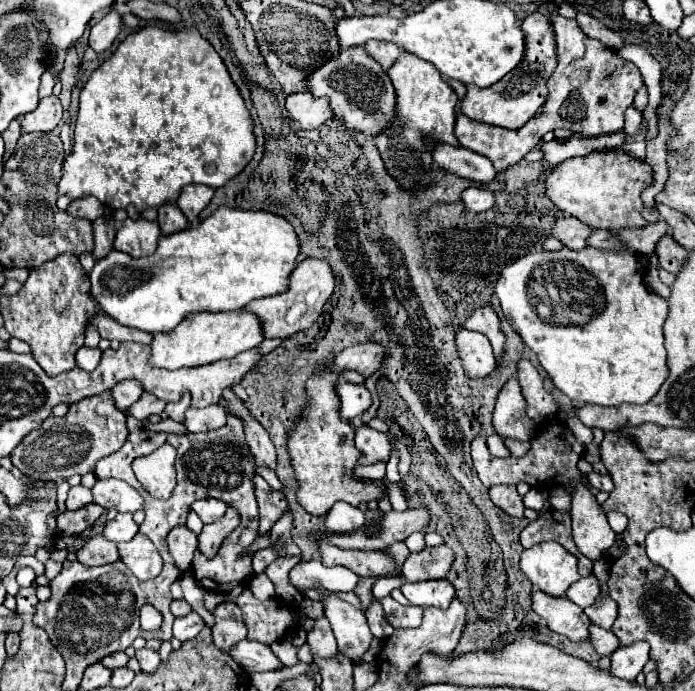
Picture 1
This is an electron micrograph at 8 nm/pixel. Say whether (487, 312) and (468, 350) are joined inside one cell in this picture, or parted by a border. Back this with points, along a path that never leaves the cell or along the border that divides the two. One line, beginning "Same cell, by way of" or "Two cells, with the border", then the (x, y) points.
Two cells, with the border (464, 327), (467, 330), (477, 331), (481, 334), (485, 334), (485, 336), (489, 339), (491, 346), (493, 347), (493, 352), (497, 362)

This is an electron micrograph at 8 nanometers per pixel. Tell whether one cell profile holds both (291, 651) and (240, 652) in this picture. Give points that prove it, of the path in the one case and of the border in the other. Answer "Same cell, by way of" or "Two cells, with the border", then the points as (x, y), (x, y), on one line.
Two cells, with the border (270, 645), (270, 649), (273, 651), (273, 654), (275, 654), (275, 656), (282, 662), (283, 666)

